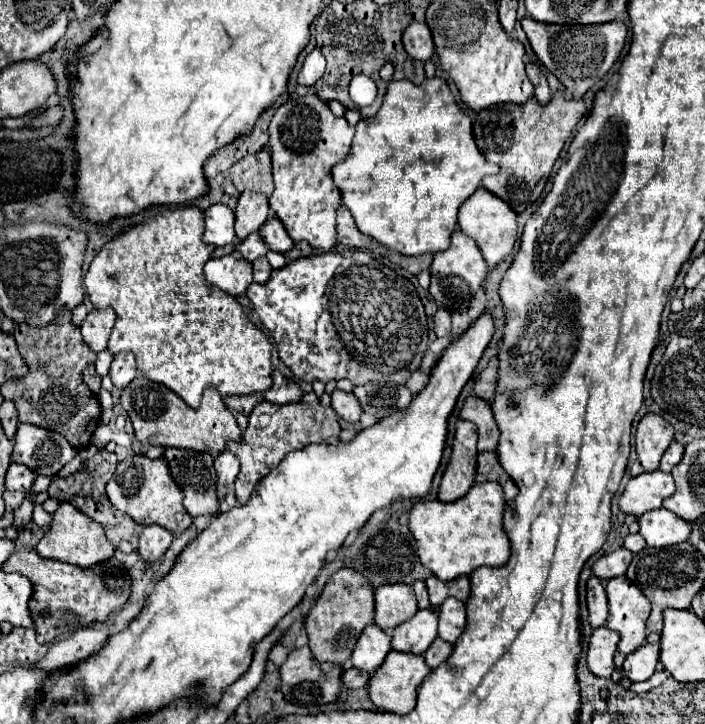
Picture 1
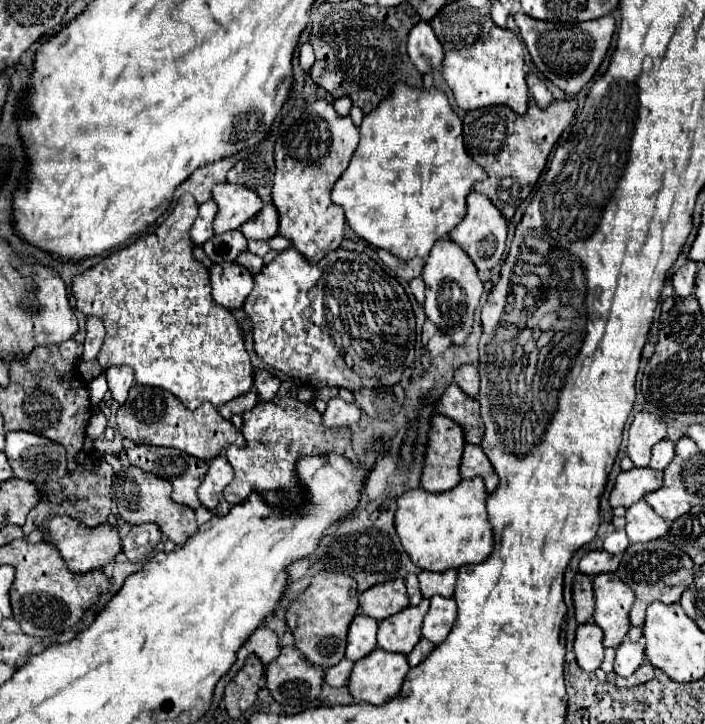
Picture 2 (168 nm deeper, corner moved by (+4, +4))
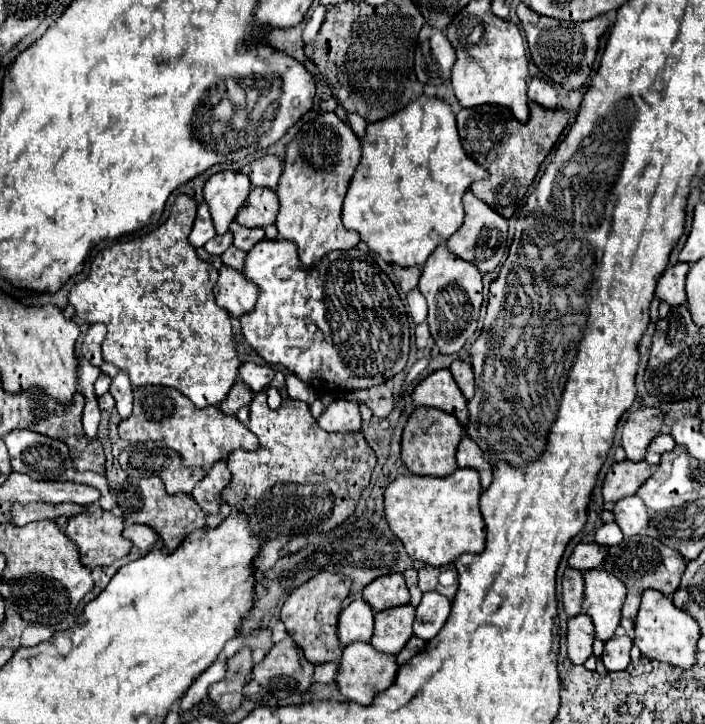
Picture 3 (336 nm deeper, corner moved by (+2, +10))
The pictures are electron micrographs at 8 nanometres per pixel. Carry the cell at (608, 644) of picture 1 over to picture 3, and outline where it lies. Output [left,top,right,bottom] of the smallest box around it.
[568,614,594,664]

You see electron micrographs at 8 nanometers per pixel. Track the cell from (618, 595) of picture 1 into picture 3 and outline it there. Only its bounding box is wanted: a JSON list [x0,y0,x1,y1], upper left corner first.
[582,568,626,640]

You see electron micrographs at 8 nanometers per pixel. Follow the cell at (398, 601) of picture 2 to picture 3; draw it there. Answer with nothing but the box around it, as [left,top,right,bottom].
[362,574,410,612]

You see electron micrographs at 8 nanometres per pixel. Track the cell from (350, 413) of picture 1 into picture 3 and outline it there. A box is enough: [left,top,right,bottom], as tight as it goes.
[318,400,362,432]

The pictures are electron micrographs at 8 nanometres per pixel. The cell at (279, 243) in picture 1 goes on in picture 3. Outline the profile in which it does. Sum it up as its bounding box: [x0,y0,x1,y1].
[236,188,278,228]

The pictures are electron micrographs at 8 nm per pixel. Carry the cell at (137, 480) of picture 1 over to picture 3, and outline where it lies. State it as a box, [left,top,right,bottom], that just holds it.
[116,476,206,552]

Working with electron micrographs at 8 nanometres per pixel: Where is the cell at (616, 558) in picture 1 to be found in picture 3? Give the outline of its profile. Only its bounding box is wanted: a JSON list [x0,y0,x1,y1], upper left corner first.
[568,542,606,572]

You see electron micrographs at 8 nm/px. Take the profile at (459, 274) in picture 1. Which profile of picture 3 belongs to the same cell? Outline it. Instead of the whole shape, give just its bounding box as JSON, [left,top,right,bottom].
[418,244,482,354]

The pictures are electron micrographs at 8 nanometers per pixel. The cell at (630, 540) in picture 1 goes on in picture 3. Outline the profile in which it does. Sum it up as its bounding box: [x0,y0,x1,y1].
[596,522,622,546]

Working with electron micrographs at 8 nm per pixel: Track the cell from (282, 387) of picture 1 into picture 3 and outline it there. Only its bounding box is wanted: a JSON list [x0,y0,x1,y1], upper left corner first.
[238,362,276,394]

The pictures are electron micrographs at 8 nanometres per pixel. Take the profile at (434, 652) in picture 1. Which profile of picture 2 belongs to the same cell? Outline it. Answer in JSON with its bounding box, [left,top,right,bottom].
[408,638,434,666]

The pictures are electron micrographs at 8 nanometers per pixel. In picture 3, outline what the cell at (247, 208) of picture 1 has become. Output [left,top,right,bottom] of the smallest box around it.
[204,170,250,234]

